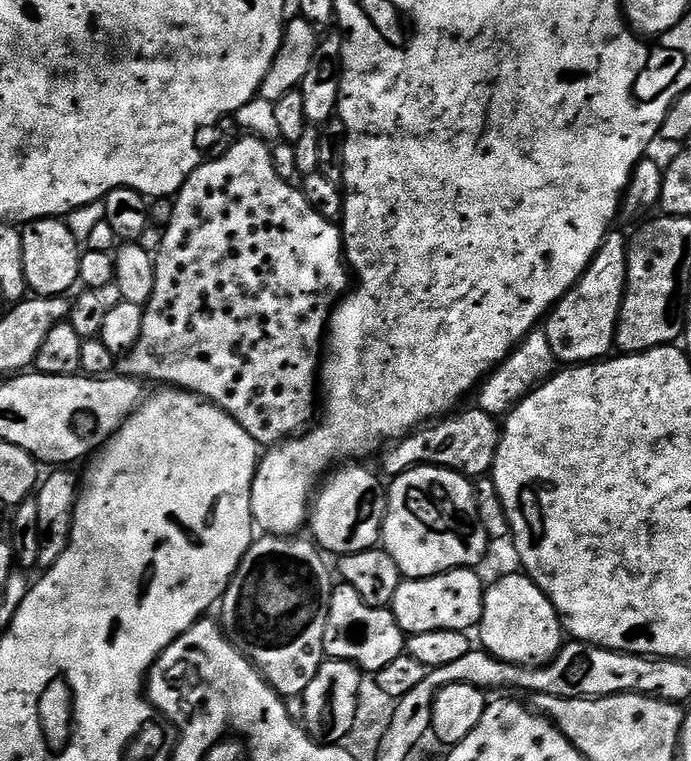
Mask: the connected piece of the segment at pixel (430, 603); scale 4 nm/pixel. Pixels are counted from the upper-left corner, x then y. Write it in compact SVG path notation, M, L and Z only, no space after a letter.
M459 568L425 580L401 579L390 605L398 626L408 636L430 634L434 630L468 632L475 629L482 618L486 591L480 574L471 568Z

